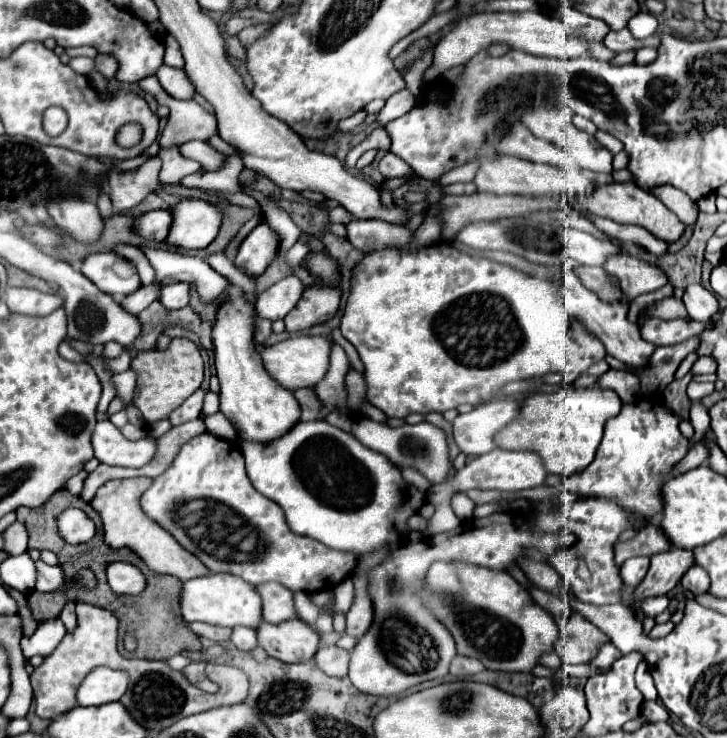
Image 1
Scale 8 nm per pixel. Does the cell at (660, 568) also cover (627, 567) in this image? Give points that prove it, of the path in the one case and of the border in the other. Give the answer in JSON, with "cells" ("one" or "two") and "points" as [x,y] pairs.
{"cells":"two","points":[[636,588],[639,586],[639,583],[641,583],[641,581],[643,581],[643,579],[646,577],[647,571],[650,569],[650,558]]}

